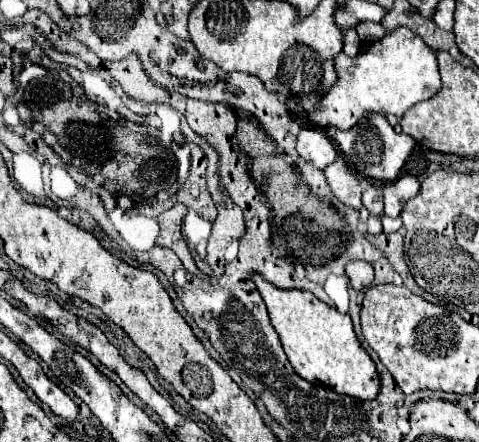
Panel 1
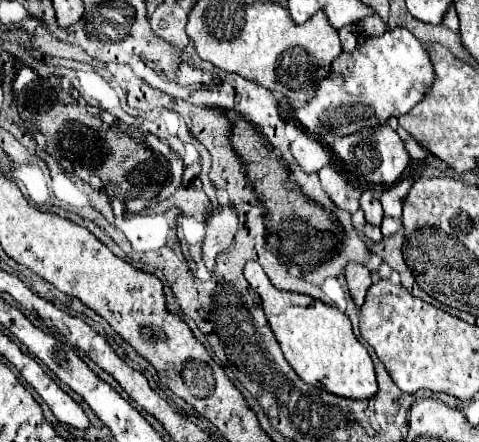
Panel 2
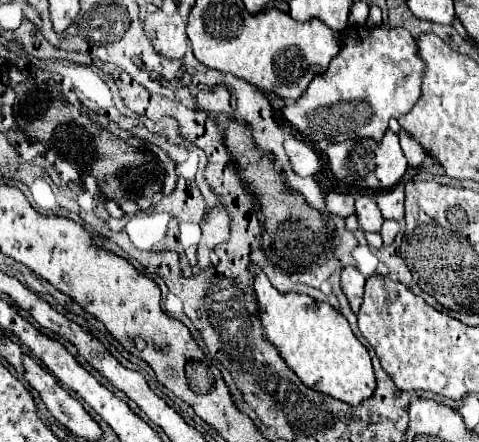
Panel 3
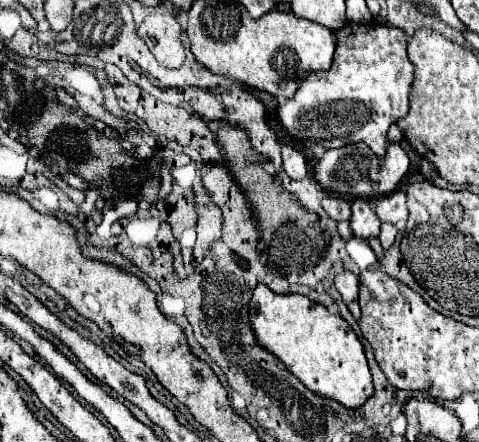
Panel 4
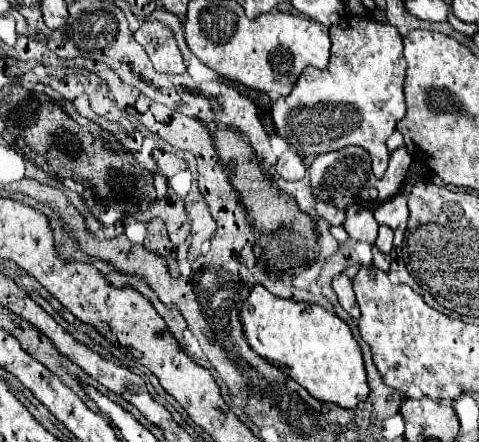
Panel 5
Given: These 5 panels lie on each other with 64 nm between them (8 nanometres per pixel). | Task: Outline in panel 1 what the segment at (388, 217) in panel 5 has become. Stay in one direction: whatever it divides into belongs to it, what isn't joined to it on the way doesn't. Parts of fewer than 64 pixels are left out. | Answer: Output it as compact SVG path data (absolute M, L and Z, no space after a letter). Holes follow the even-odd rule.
M410 174L386 184L384 186L384 214L390 218L398 218L402 206L412 196L416 196L416 192L420 192L420 182Z

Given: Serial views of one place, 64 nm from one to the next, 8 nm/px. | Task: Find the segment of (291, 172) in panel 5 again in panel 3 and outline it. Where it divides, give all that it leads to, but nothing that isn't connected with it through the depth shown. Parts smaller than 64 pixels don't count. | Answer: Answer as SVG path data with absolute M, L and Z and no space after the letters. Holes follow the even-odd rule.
M296 138L286 140L284 150L286 150L286 156L290 160L292 170L298 176L314 176L322 168L320 154L310 144L306 144L302 140L296 140Z

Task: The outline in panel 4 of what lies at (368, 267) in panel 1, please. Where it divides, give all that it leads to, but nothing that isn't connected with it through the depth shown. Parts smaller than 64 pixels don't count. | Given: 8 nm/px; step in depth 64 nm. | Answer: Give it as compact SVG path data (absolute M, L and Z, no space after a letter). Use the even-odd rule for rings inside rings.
M342 270L340 274L336 274L334 278L334 286L342 296L342 302L348 306L348 310L352 312L352 316L358 320L360 318L360 306L358 306L358 276Z

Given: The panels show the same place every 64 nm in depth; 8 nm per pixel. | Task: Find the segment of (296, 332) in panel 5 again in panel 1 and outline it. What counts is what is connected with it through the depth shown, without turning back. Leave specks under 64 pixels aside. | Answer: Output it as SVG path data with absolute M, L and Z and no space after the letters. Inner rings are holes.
M252 274L262 300L266 302L270 322L280 336L282 348L296 370L296 374L312 384L324 384L338 394L346 394L360 400L374 400L380 390L380 378L370 354L356 338L352 320L348 314L340 314L336 308L324 304L310 292L280 290L260 274Z

